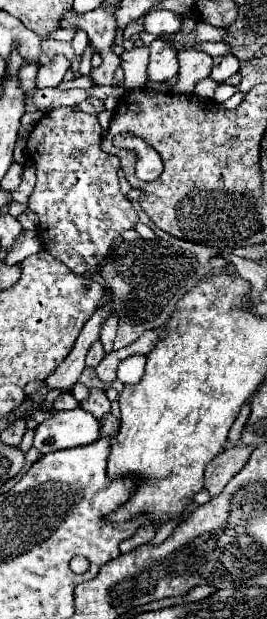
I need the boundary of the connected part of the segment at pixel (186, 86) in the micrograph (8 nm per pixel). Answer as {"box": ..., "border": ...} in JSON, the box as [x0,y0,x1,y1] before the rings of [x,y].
{"box":[173,48,213,94],"border":[[[183,48],[179,52],[179,80],[173,88],[175,94],[191,94],[195,84],[209,76],[213,58],[195,48]]]}

